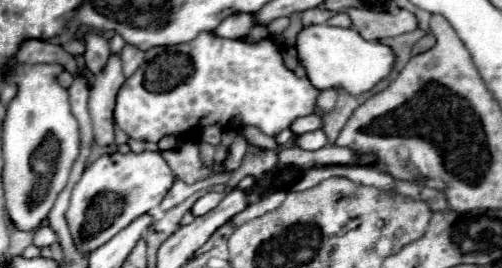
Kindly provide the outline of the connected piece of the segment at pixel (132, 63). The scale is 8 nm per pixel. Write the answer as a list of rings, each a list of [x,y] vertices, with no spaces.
[[[125,45],[123,47],[123,51],[121,51],[121,61],[123,61],[123,73],[125,73],[125,77],[131,77],[137,69],[139,69],[139,65],[141,65],[141,61],[143,61],[143,51],[139,51],[137,47],[133,47],[133,45]]]

